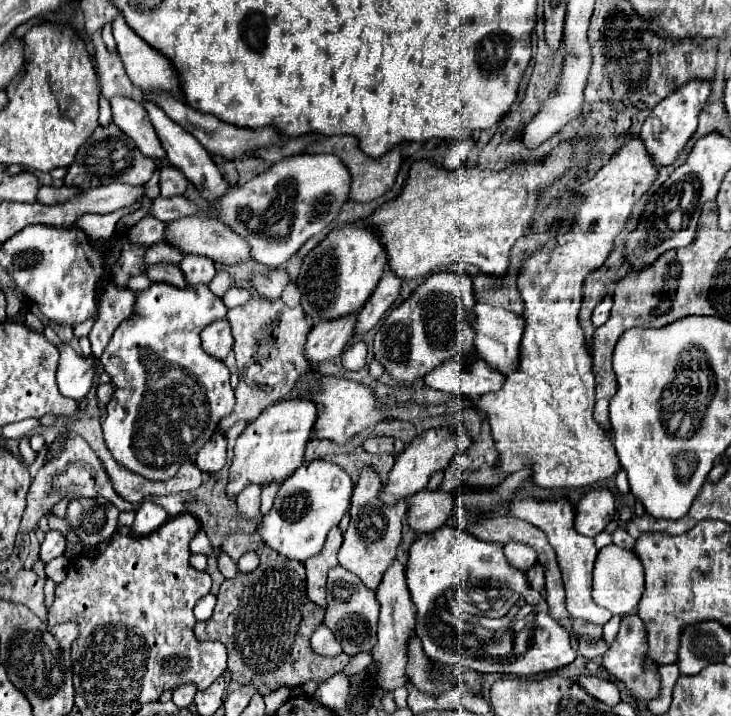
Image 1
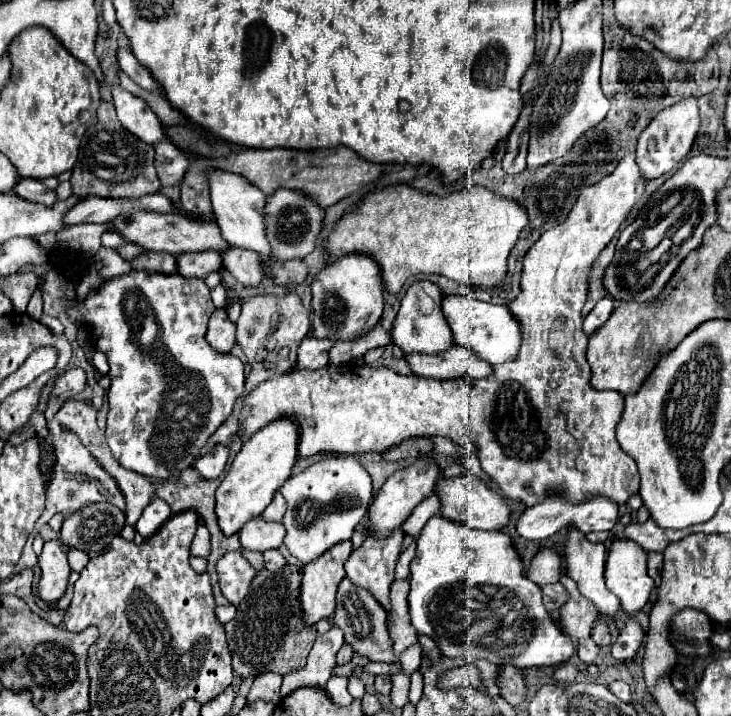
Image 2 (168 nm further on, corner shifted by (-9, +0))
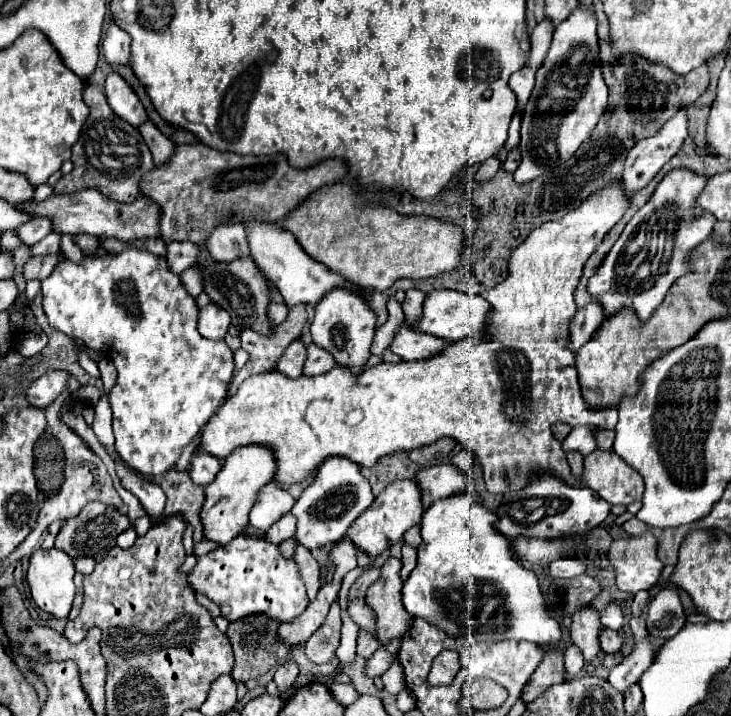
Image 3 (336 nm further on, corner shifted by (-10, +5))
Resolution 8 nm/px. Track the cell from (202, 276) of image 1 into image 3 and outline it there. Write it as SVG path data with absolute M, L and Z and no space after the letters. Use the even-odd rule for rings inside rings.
M170 241L168 243L168 253L166 259L172 267L172 271L186 271L188 267L194 267L198 263L200 249L194 243L182 243L182 241Z

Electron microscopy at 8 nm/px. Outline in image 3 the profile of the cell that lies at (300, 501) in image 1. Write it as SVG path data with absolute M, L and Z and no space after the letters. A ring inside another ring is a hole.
M328 457L318 467L312 483L302 491L296 505L292 507L292 515L298 519L296 539L306 549L318 549L324 545L338 543L344 539L348 527L360 517L374 501L372 487L368 479L362 475L358 463L344 457Z

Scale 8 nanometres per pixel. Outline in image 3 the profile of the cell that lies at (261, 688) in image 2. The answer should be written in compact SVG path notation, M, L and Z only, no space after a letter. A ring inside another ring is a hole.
M284 663L278 667L278 671L274 673L274 681L278 685L278 691L280 691L280 697L292 687L294 679L298 677L298 665L296 663Z

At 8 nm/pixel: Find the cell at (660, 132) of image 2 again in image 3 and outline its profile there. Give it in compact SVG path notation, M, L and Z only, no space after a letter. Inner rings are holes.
M678 109L676 115L664 123L662 129L654 137L640 139L628 153L624 165L624 187L626 193L632 195L634 191L648 185L648 181L668 163L678 149L682 147L684 139L688 137L688 117L686 109Z

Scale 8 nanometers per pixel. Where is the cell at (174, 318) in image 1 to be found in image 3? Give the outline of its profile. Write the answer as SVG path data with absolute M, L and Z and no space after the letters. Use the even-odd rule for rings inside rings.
M122 251L122 255L102 255L102 257L84 257L82 263L72 263L72 261L60 261L58 267L50 273L48 279L42 281L42 305L44 305L44 311L48 315L48 321L54 329L74 337L74 339L80 339L86 343L86 347L90 349L96 349L96 351L102 351L106 353L108 359L114 361L116 365L116 371L118 371L118 379L114 383L114 387L110 389L108 393L108 401L110 401L110 409L112 409L112 427L114 427L114 437L116 437L116 451L118 455L132 467L136 469L138 473L142 475L148 475L148 477L156 477L156 475L164 475L166 471L170 471L180 453L184 451L186 445L192 443L192 439L202 431L202 427L208 423L208 419L218 411L218 407L226 401L228 397L228 387L232 383L232 377L234 377L234 353L230 351L230 347L224 343L224 341L210 341L206 337L202 337L198 333L198 305L196 305L196 299L186 291L180 275L172 273L168 261L162 257L154 257L146 251Z

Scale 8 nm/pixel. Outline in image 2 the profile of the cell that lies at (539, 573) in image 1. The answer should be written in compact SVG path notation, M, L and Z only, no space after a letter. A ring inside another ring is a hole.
M557 582L557 584L549 584L549 586L543 586L543 604L547 608L547 612L557 612L565 600L567 600L567 590Z

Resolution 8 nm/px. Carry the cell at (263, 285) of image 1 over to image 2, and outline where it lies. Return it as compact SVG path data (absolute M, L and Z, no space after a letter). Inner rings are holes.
M231 246L229 250L225 250L225 254L221 254L221 258L223 258L223 268L231 272L245 286L257 286L261 278L265 278L259 258L251 250Z

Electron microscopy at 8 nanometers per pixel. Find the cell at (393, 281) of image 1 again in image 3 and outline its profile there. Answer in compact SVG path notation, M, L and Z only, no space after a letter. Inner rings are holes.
M310 345L308 347L308 361L306 361L306 367L304 367L304 373L306 375L322 375L322 373L328 373L330 369L334 369L338 363L334 361L334 357L318 347L318 345Z

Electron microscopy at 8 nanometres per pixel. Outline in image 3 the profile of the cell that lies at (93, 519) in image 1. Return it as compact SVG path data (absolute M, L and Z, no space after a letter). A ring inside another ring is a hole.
M88 503L76 517L66 519L62 523L60 533L56 535L56 547L64 553L68 553L72 559L76 557L92 557L92 559L100 559L110 547L114 547L116 537L126 531L130 527L130 521L126 515L122 515L116 507L104 505L104 503Z

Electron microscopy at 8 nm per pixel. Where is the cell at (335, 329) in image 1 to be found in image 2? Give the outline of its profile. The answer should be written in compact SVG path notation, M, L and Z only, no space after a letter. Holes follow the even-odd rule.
M307 336L297 348L297 368L299 370L325 368L331 346L333 346L331 340L319 340L315 336Z

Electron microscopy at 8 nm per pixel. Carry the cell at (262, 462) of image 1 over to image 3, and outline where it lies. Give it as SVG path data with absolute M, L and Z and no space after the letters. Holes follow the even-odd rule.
M246 445L232 451L216 475L216 479L206 487L206 501L202 507L202 525L204 535L216 543L230 543L246 525L252 507L258 501L258 493L264 485L274 479L276 473L276 455L266 445Z

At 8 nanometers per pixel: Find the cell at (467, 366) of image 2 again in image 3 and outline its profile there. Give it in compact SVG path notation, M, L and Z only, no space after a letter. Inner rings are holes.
M402 327L394 337L390 349L404 361L420 361L446 351L448 345L450 345L448 341L442 341L434 335L424 335L422 331L412 331L408 327Z

